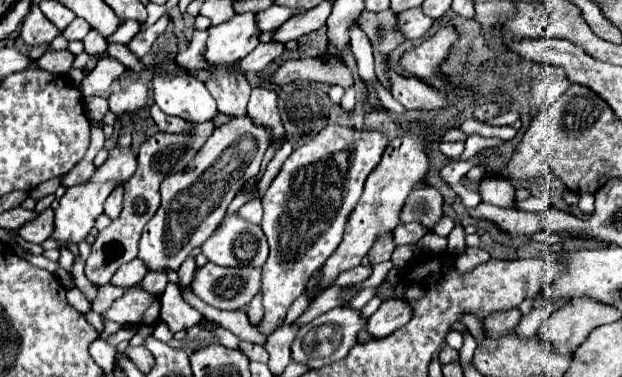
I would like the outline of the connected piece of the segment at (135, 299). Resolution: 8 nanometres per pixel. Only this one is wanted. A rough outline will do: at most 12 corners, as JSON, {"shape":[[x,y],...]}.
{"shape":[[138,287],[112,303],[102,321],[156,323],[160,299]]}

